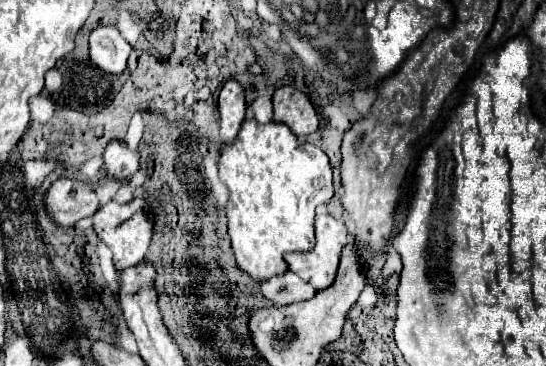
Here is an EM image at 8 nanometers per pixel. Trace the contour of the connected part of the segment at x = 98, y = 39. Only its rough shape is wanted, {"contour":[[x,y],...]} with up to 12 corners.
{"contour":[[115,25],[89,37],[91,61],[123,73],[133,47]]}

